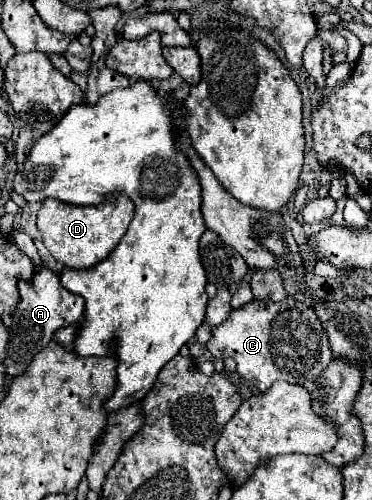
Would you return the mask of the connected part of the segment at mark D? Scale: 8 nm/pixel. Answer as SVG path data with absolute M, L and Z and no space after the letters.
M108 197L98 205L66 205L62 201L44 201L38 211L38 229L42 233L44 245L50 249L52 257L72 269L88 269L106 259L126 233L134 215L134 205L128 197Z

